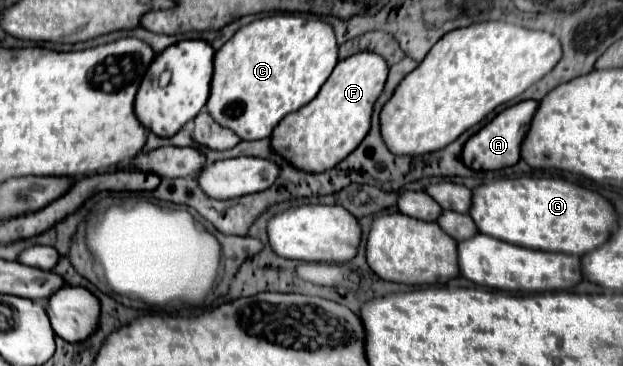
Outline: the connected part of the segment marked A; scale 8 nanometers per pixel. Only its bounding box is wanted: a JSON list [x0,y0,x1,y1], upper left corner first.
[463,100,537,170]

